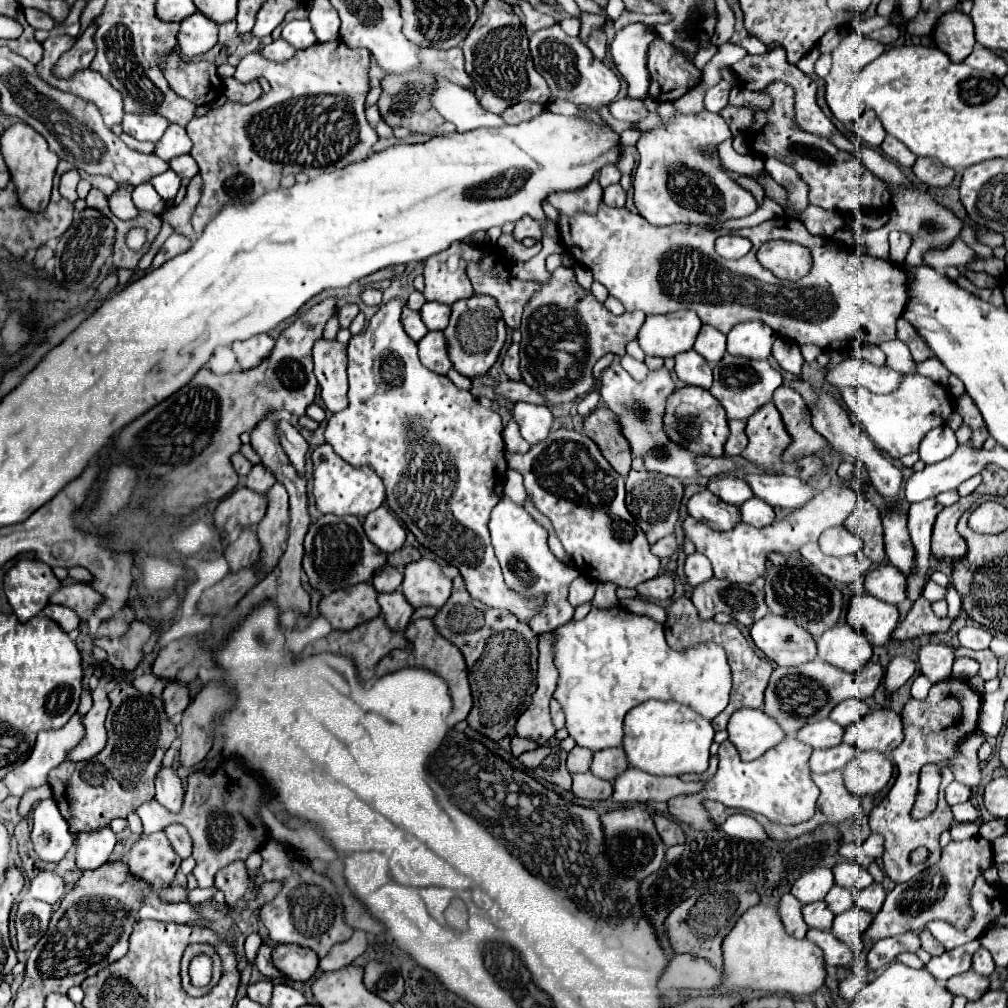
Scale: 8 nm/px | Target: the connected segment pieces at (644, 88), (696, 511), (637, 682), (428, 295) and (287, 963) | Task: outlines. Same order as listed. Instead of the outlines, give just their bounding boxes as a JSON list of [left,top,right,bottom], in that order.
[[610,22,656,100],[686,488,740,530],[554,606,732,750],[424,242,484,304],[272,944,318,982]]

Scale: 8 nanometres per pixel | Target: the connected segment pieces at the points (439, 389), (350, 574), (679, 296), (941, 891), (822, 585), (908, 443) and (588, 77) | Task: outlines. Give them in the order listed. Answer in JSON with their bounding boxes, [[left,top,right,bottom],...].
[[326,298,534,620],[304,514,386,596],[558,202,908,350],[862,836,992,944],[766,558,842,638],[841,374,954,458],[530,22,620,108]]

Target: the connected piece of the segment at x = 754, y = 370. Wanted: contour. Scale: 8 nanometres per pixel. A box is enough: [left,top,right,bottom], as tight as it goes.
[710,354,782,420]

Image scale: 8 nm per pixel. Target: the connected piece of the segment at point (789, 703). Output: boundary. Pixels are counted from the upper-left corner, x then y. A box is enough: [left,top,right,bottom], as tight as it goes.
[764,658,882,736]

